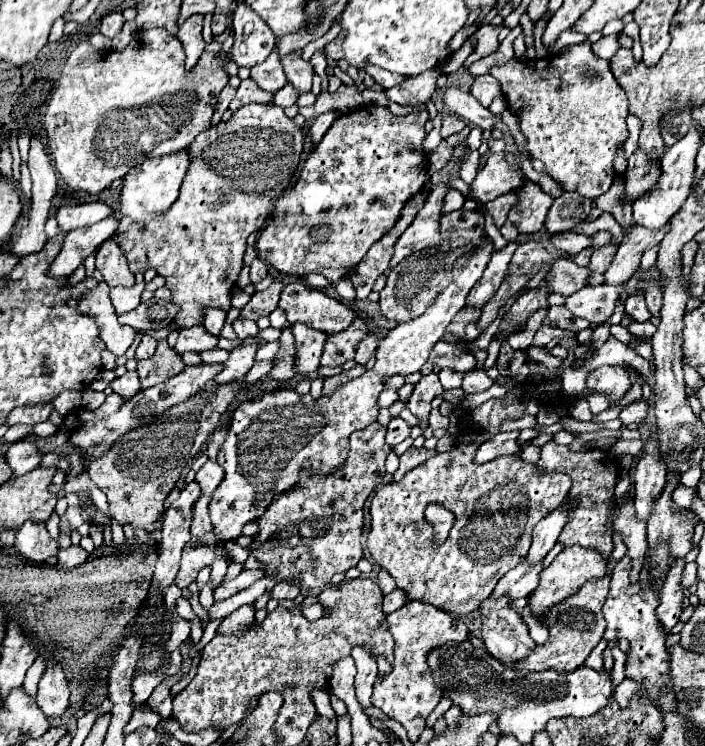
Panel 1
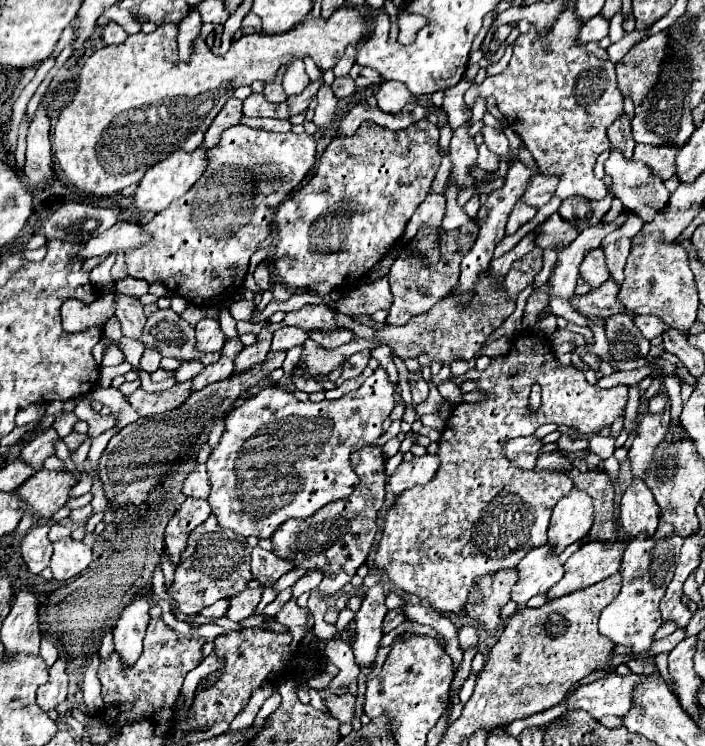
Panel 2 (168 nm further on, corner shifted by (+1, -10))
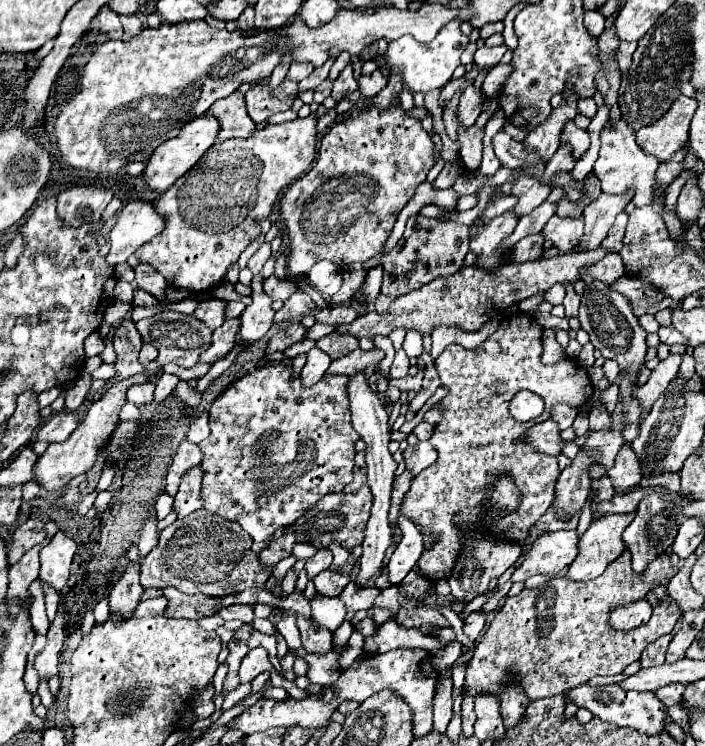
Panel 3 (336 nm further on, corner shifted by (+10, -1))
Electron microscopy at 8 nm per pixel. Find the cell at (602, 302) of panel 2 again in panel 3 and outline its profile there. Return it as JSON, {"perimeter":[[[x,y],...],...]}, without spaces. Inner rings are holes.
{"perimeter":[[[620,277],[614,283],[610,283],[608,287],[612,291],[618,291],[624,297],[628,297],[636,317],[644,315],[644,313],[658,313],[662,309],[680,305],[680,303],[670,303],[670,299],[666,299],[666,295],[658,295],[658,291],[654,291],[654,287],[642,287],[642,283],[638,283],[638,279]]]}

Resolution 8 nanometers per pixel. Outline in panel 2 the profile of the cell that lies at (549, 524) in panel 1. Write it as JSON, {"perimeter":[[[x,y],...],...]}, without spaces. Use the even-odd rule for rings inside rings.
{"perimeter":[[[573,488],[553,508],[549,524],[549,540],[555,544],[555,552],[563,552],[569,544],[587,536],[593,526],[593,500],[589,494]]]}

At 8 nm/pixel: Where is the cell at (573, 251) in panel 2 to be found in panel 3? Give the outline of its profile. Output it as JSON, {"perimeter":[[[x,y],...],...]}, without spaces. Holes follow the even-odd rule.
{"perimeter":[[[630,191],[624,195],[600,195],[596,201],[586,205],[584,215],[582,215],[582,219],[586,223],[584,237],[574,251],[598,249],[602,239],[608,235],[616,215],[620,211],[624,211],[626,199],[630,199]]]}

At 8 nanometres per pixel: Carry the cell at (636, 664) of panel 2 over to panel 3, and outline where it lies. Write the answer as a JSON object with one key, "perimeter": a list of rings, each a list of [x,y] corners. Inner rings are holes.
{"perimeter":[[[662,635],[642,651],[642,657],[640,657],[642,668],[650,668],[664,663],[664,655],[666,655],[666,647],[668,647],[670,639],[672,639],[672,635]]]}

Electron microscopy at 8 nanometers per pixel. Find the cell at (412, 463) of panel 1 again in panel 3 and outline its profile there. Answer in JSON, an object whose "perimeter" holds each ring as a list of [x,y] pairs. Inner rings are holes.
{"perimeter":[[[420,441],[416,447],[408,447],[404,451],[404,461],[406,469],[412,471],[412,475],[418,475],[436,461],[436,451],[434,447],[430,447],[428,441]]]}

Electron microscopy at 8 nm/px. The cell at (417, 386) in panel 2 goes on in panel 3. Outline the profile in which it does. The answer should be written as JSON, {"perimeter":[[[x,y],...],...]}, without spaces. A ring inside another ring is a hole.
{"perimeter":[[[402,349],[396,351],[394,363],[390,367],[390,377],[406,377],[408,369],[410,369],[410,357]]]}

